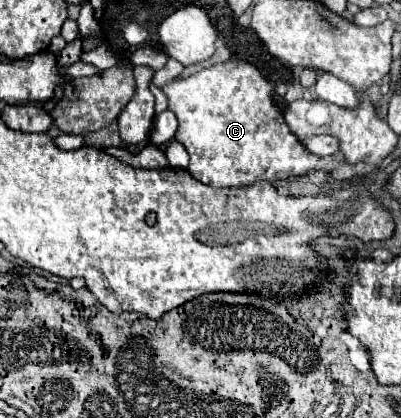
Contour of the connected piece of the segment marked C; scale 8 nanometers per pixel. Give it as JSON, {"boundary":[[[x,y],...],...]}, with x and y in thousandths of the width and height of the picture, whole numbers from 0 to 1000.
{"boundary":[[[586,144],[531,153],[491,177],[401,206],[401,215],[421,239],[416,258],[441,278],[446,292],[436,335],[461,349],[476,378],[466,407],[526,450],[611,450],[651,431],[681,440],[691,431],[756,421],[796,388],[796,373],[761,364],[741,325],[726,321],[726,311],[706,292],[691,254],[681,249],[681,196],[661,191],[656,177],[621,148]]]}

